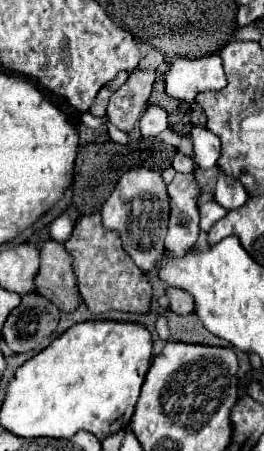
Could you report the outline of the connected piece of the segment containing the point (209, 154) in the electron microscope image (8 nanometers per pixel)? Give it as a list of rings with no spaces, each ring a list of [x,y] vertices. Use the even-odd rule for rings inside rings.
[[[194,126],[192,140],[194,140],[194,156],[196,156],[198,166],[202,170],[214,168],[220,158],[220,138],[212,134],[208,128]]]

